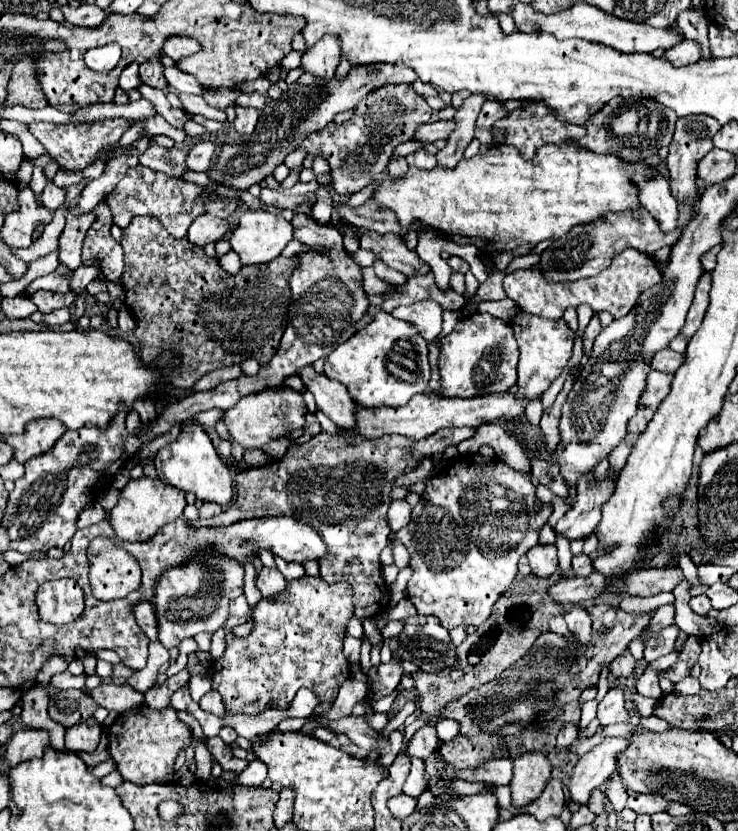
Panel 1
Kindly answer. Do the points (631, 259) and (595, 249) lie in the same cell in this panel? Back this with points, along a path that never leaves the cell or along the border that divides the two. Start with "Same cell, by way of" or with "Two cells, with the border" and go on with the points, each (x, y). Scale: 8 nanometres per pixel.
Two cells, with the border (552, 283), (569, 283), (581, 278), (596, 276), (601, 270), (609, 266), (613, 256), (629, 248), (636, 248), (639, 252), (653, 256)

